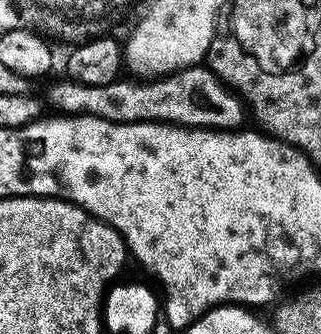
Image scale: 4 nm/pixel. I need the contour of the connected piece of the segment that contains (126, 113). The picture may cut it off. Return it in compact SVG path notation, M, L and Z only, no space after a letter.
M204 64L181 69L170 77L151 79L142 83L118 79L103 87L91 87L78 81L60 79L45 89L43 101L50 110L61 115L98 117L115 123L132 121L163 121L166 125L185 125L188 129L219 129L233 131L247 113L236 92L224 85Z

